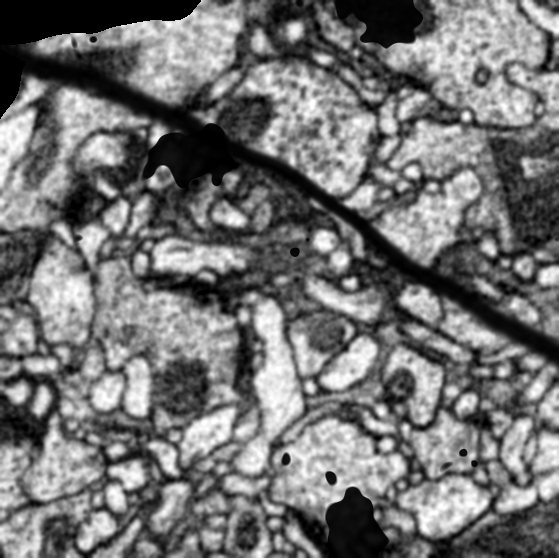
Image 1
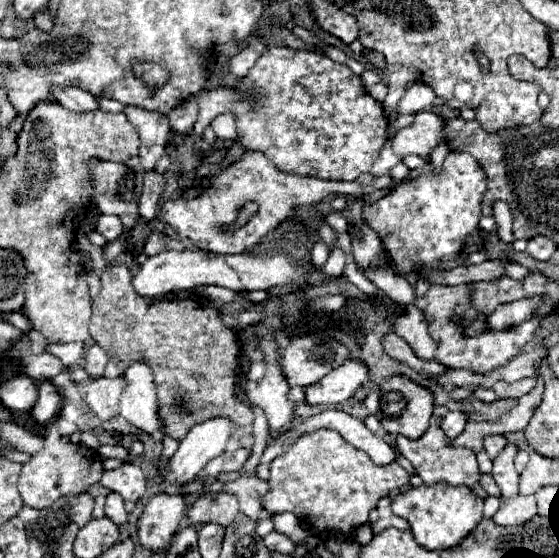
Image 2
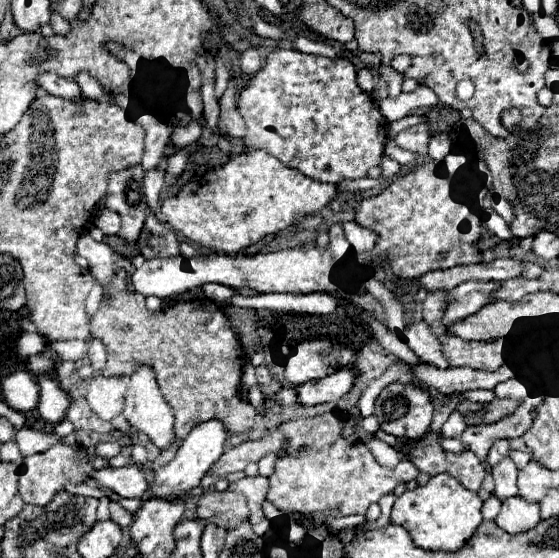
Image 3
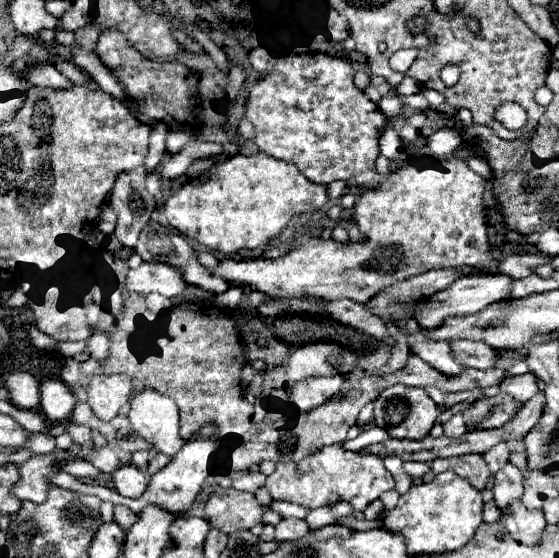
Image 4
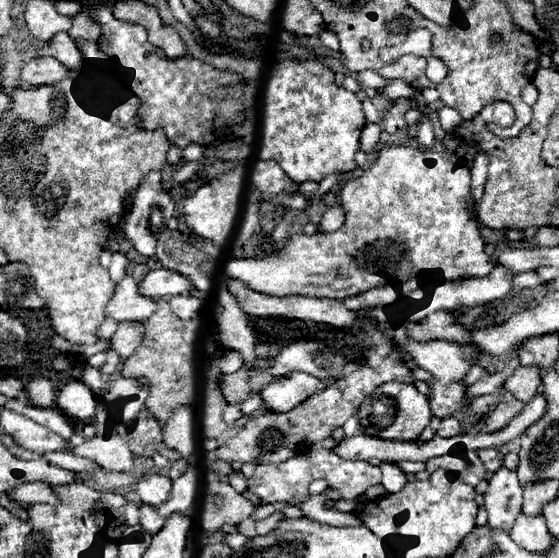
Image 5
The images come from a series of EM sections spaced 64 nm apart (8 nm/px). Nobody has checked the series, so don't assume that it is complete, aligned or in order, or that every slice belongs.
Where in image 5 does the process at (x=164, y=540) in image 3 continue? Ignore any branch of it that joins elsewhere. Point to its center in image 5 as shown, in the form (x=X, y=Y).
(x=166, y=554)

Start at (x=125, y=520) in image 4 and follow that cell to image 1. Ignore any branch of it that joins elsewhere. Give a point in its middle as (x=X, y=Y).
(x=116, y=499)

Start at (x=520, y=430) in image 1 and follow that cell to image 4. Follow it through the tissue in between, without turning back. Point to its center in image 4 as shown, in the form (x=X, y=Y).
(x=508, y=480)

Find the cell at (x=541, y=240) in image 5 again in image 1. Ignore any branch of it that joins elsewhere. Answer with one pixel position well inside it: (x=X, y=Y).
(x=523, y=267)

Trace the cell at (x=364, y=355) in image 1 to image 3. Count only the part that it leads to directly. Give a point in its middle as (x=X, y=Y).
(x=332, y=388)

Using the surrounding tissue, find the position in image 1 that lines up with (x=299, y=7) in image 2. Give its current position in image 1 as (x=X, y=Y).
(x=292, y=19)

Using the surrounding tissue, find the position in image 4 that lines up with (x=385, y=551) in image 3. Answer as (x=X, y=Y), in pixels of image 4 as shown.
(x=385, y=551)

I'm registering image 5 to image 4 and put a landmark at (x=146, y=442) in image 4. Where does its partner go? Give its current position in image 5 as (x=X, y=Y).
(x=168, y=445)

